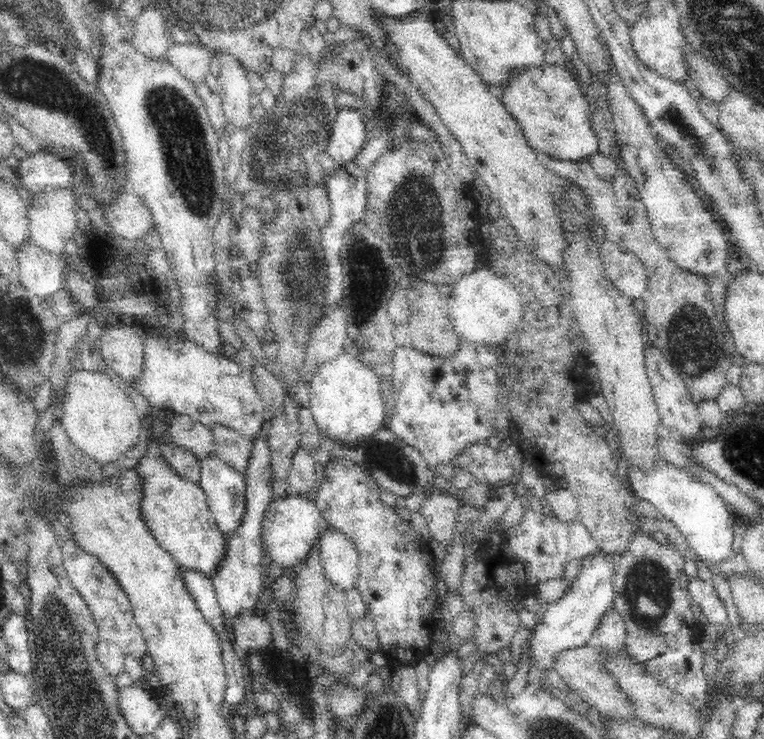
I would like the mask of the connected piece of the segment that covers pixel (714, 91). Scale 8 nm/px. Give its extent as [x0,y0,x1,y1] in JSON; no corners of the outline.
[689,56,734,106]

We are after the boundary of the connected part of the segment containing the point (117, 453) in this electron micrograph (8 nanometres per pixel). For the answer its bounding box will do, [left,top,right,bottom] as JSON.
[60,370,146,465]

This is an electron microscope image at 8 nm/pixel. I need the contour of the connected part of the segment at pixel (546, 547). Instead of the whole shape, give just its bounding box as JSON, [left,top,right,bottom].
[456,508,600,654]

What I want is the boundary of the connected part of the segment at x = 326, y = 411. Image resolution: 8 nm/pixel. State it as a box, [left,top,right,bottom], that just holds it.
[309,352,386,444]

